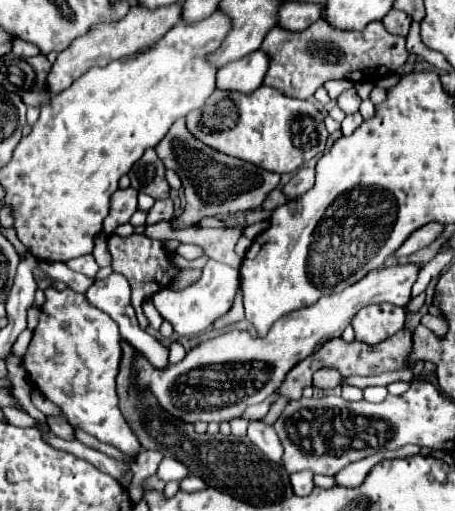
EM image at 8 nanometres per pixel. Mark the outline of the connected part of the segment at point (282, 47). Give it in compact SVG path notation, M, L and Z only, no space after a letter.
M323 19L315 21L303 33L273 27L263 39L261 49L271 57L263 85L275 87L293 99L313 97L315 89L329 79L377 81L379 77L395 73L409 55L405 49L405 39L391 35L381 21L369 23L363 31L335 31Z

